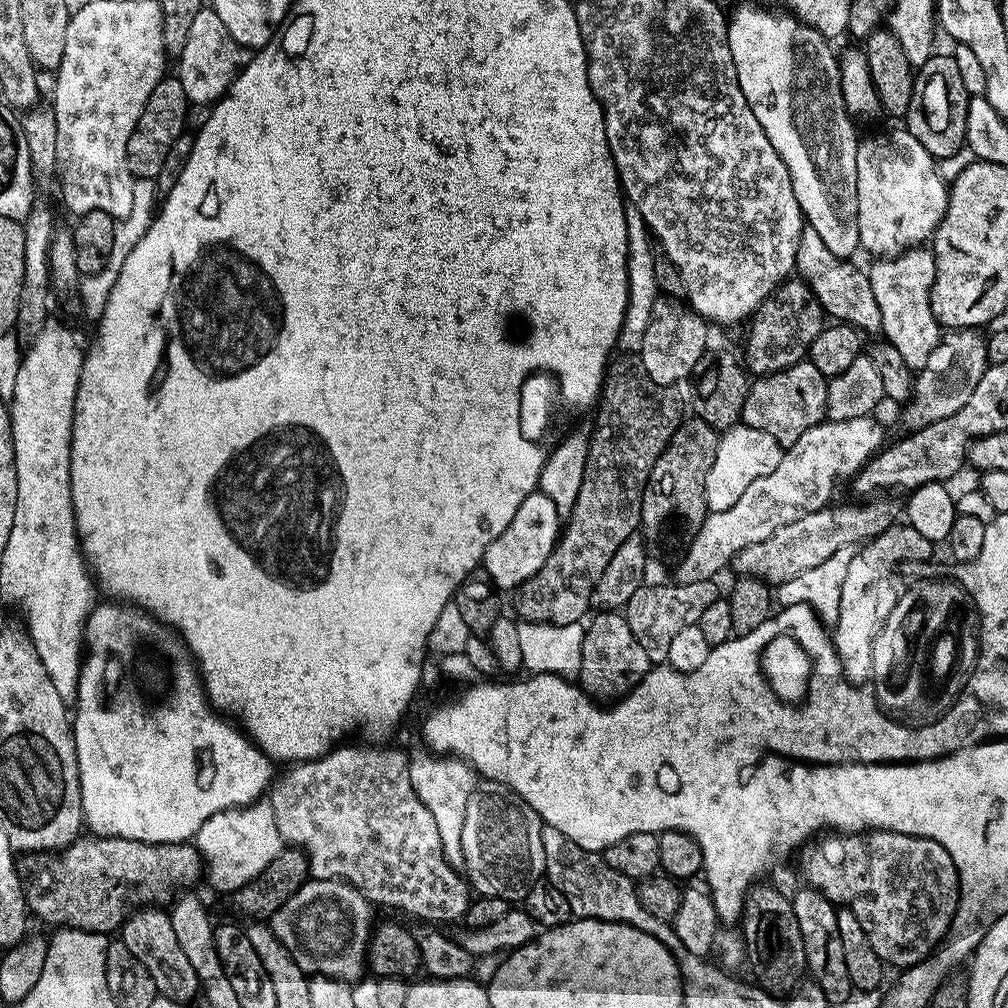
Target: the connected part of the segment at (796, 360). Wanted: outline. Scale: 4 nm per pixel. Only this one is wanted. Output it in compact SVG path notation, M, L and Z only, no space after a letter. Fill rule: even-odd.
M789 278L756 309L750 323L752 325L748 328L748 341L744 344L744 356L742 355L743 363L753 377L769 376L771 372L799 364L809 355L814 338L818 338L820 331L826 327L826 313L806 281Z

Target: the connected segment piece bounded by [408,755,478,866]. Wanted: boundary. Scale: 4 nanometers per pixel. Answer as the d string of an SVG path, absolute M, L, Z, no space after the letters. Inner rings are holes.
M428 756L422 757L421 760L413 759L408 773L418 798L426 806L426 810L434 814L434 822L438 822L438 834L442 834L445 858L449 864L456 866L461 863L464 854L460 831L466 822L466 802L470 794L474 794L478 783L478 773L466 760ZM431 758L436 760L431 760Z

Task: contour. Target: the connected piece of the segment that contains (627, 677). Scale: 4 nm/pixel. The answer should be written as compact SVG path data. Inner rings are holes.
M601 611L596 615L587 621L584 629L578 684L597 701L615 702L627 696L631 688L638 686L638 682L646 678L654 663L631 633L624 614L619 611Z

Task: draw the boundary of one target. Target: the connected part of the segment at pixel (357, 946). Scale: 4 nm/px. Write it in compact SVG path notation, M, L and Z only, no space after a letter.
M309 879L270 918L273 934L305 974L355 982L365 975L374 904L344 880Z

